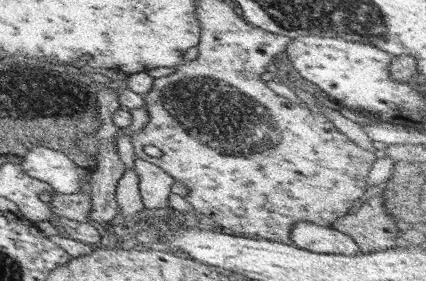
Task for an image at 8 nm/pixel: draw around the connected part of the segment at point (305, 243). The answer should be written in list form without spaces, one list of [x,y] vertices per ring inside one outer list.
[[[299,221],[290,230],[294,246],[312,253],[356,255],[358,246],[343,233],[331,227],[320,227],[309,221]]]

